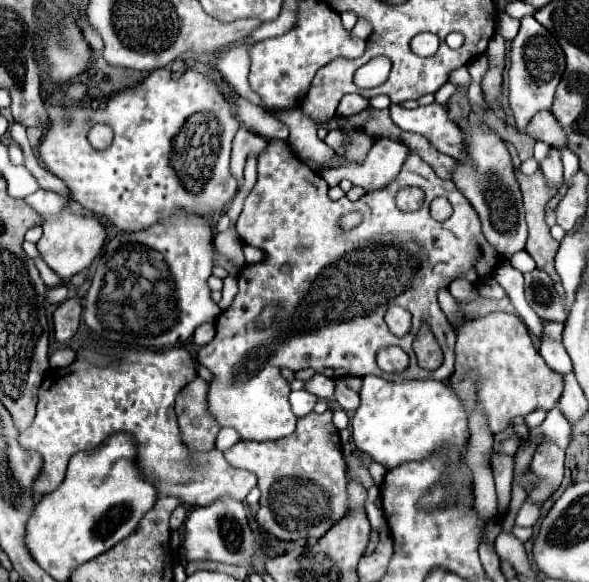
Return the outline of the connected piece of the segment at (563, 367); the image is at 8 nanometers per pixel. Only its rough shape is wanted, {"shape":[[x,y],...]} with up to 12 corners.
{"shape":[[544,322],[540,354],[556,372],[572,372],[558,322]]}

